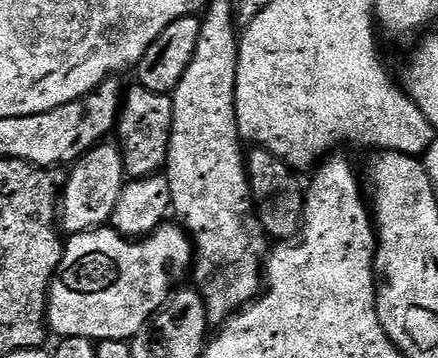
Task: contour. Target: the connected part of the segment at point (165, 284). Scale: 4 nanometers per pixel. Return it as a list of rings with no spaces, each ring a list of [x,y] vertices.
[[[166,222],[164,224],[160,224],[160,226],[155,231],[153,231],[150,236],[142,236],[140,238],[120,236],[120,234],[118,234],[118,232],[116,232],[116,230],[114,230],[111,226],[106,226],[104,228],[93,228],[90,232],[80,232],[77,236],[69,236],[68,239],[65,240],[65,253],[63,254],[63,258],[61,259],[61,264],[57,267],[57,273],[53,275],[53,284],[49,288],[49,310],[47,313],[47,324],[48,327],[51,329],[52,335],[54,332],[54,334],[57,335],[57,338],[68,338],[70,336],[78,336],[79,338],[87,338],[88,340],[92,340],[94,342],[100,342],[103,340],[124,340],[126,342],[132,341],[133,337],[136,336],[138,332],[142,331],[145,325],[148,324],[149,321],[152,320],[158,312],[160,312],[162,306],[169,301],[170,295],[174,291],[175,285],[178,282],[181,282],[176,282],[176,280],[181,280],[184,278],[184,276],[186,279],[187,273],[190,271],[190,269],[192,269],[194,255],[195,249],[193,247],[193,242],[189,233],[186,232],[185,229],[181,227],[180,223],[177,222]]]

